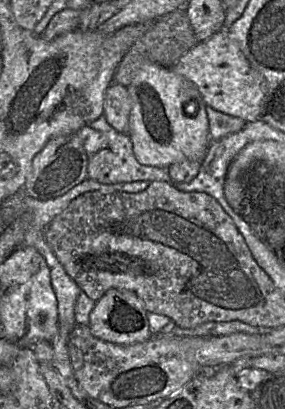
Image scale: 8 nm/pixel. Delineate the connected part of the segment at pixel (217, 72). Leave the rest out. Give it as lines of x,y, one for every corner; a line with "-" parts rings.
222,29
207,40
197,43
171,68
194,84
206,106
241,118
247,123
260,119
265,98
265,82
227,30

